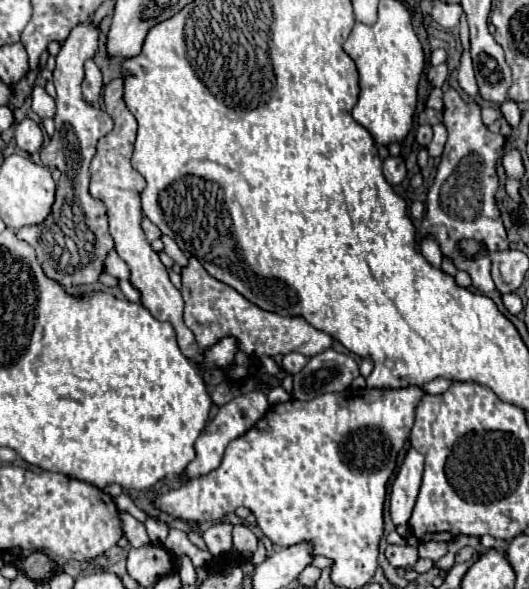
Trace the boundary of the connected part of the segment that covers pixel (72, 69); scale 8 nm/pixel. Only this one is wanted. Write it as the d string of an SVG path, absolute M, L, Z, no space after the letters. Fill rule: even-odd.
M88 22L70 32L56 56L56 68L52 72L52 82L56 86L56 132L50 138L50 144L40 150L40 160L44 166L58 168L62 176L58 180L56 200L48 218L42 224L22 226L16 230L18 240L24 240L34 248L42 272L64 288L96 284L108 252L114 250L114 240L108 232L106 204L98 198L92 198L88 192L90 160L96 154L96 144L114 128L114 120L106 112L98 112L86 104L80 92L80 84L84 80L84 60L92 58L96 48L98 30Z

